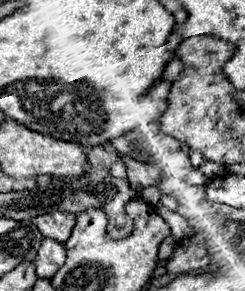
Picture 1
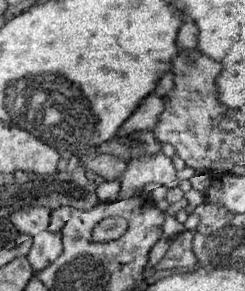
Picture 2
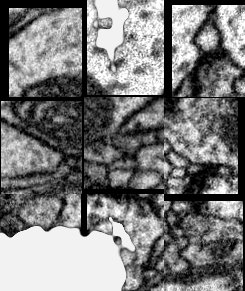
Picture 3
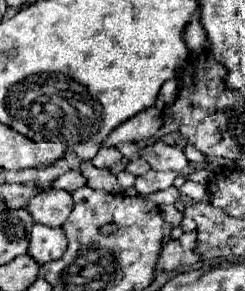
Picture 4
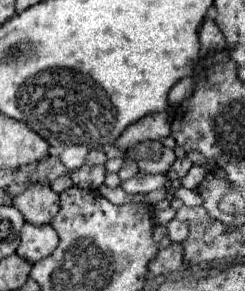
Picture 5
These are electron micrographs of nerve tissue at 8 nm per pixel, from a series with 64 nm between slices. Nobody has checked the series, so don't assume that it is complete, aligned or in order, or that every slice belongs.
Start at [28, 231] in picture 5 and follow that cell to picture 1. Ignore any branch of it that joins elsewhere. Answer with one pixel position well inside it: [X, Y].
[52, 257]

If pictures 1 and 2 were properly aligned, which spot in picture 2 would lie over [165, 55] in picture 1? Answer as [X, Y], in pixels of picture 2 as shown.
[152, 65]

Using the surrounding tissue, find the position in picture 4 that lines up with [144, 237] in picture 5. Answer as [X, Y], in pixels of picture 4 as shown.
[154, 235]

